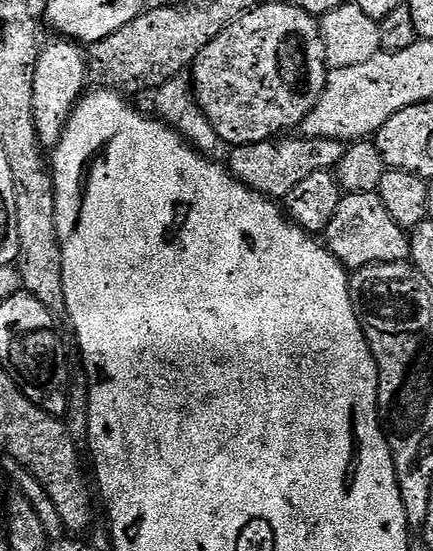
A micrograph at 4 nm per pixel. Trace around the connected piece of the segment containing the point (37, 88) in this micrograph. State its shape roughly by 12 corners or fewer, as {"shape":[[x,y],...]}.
{"shape":[[45,42],[32,75],[43,150],[60,143],[88,82],[88,53]]}

